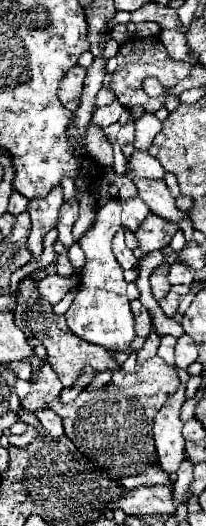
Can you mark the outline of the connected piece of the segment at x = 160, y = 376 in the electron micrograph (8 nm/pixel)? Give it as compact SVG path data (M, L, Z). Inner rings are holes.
M160 356L148 358L138 368L138 372L132 374L124 372L122 368L116 370L106 386L82 392L70 404L62 404L58 400L63 385L48 362L44 362L36 372L32 372L30 384L32 388L22 400L22 406L32 412L36 408L50 406L64 420L64 434L76 444L76 448L98 468L106 470L114 480L126 484L130 490L150 484L172 486L168 474L162 472L156 464L152 418L162 408L164 400L168 400L168 396L176 392L180 380L176 370L168 366Z

